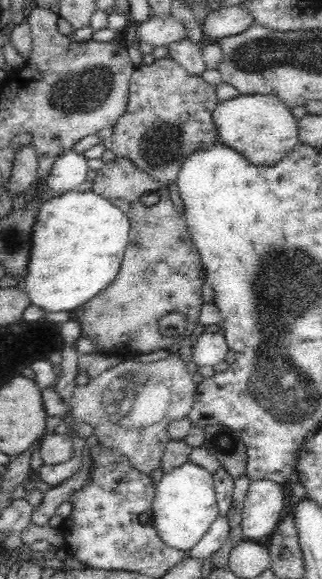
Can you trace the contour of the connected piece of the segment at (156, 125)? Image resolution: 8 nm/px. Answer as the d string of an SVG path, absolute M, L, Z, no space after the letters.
M168 57L148 65L138 64L132 73L124 111L112 126L112 134L102 138L103 145L116 157L129 158L138 168L165 185L176 180L184 158L198 148L218 142L213 110L219 103L215 86L192 75Z

